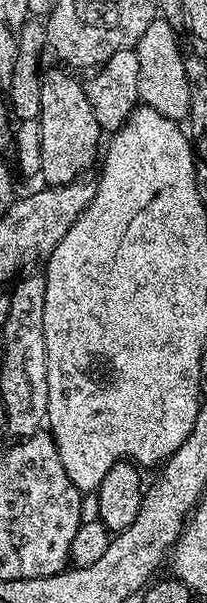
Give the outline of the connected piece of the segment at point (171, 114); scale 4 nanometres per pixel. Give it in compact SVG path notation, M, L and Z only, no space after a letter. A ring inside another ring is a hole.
M156 19L145 27L145 33L135 44L137 55L137 91L142 104L161 111L169 119L182 122L189 111L189 79L185 79L184 50L179 50L177 30L170 23Z

